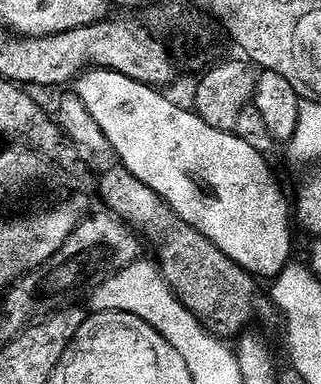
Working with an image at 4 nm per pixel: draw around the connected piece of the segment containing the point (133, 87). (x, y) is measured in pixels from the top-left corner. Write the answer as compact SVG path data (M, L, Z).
M88 68L82 71L74 81L75 96L82 98L82 103L85 104L86 110L90 110L90 115L94 118L94 122L98 122L98 126L102 126L102 134L106 134L115 159L130 175L138 178L150 190L158 193L164 202L172 207L172 211L180 219L185 220L190 227L198 229L206 239L214 242L214 246L218 246L218 250L222 250L222 254L226 254L226 258L238 262L238 266L242 266L252 273L253 277L269 276L269 278L275 278L279 276L280 271L287 268L293 259L292 224L294 228L294 220L290 215L290 200L284 197L283 190L276 185L276 180L272 177L272 172L268 169L267 162L264 161L267 160L265 153L254 150L254 146L249 146L247 142L242 142L242 138L238 138L235 131L223 132L222 130L214 130L214 126L206 126L206 122L202 122L202 118L195 110L188 109L187 112L182 105L175 104L172 100L167 100L162 93L163 91L151 88L150 85L142 82L134 82L130 78L126 78L126 74L118 74L109 68Z

